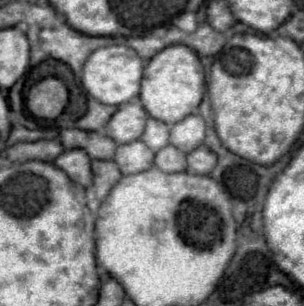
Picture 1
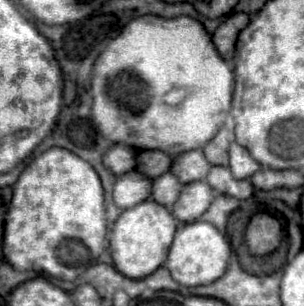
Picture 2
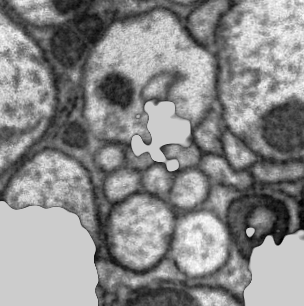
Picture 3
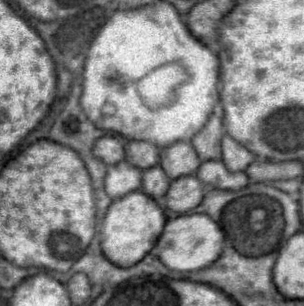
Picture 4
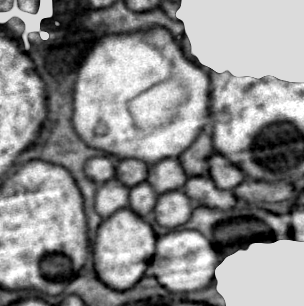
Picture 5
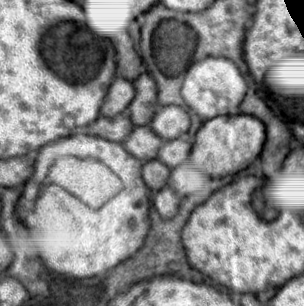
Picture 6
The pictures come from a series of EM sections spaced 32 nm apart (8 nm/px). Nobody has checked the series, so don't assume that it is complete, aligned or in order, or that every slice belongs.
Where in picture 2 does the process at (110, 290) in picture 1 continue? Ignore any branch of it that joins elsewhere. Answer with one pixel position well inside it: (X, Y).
(225, 38)

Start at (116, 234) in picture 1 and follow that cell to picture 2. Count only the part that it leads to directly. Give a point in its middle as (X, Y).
(167, 54)

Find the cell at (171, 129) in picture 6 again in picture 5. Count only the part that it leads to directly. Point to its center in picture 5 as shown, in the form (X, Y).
(174, 209)

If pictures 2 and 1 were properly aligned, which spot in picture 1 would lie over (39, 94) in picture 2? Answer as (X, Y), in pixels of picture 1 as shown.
(285, 218)

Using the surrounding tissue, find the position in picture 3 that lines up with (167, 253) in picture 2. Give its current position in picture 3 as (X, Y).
(170, 242)

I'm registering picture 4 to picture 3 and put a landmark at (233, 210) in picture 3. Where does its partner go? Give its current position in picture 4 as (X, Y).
(226, 211)

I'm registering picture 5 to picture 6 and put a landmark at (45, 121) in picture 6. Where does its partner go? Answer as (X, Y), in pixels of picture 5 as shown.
(234, 94)

